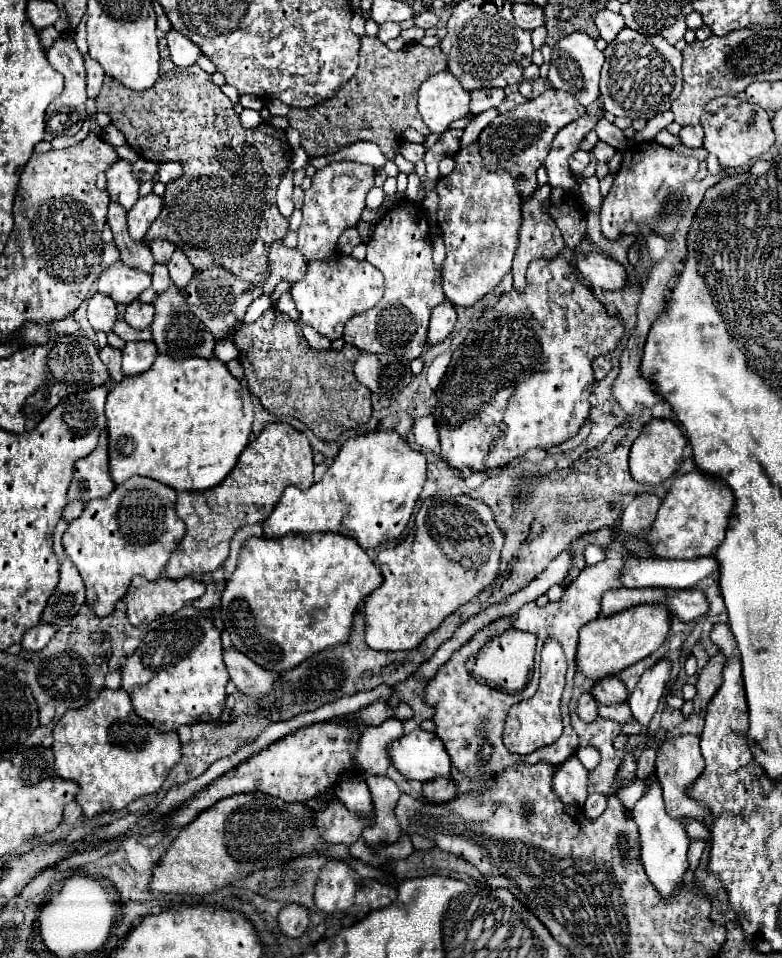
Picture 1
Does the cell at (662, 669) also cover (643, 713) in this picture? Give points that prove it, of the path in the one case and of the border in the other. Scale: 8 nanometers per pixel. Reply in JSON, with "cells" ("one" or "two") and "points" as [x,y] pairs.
{"cells":"one","points":[[642,704]]}

